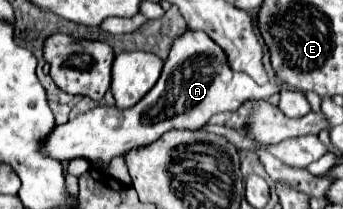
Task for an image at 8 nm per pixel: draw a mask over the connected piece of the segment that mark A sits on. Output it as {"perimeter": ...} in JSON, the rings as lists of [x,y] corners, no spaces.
{"perimeter":[[[188,30],[174,40],[160,80],[136,106],[126,110],[116,106],[96,106],[78,114],[74,120],[68,120],[68,124],[56,126],[46,138],[42,150],[56,160],[86,158],[94,168],[106,170],[114,156],[122,156],[132,148],[148,146],[172,128],[202,128],[218,112],[234,112],[242,102],[268,99],[279,92],[278,85],[258,86],[246,74],[230,70],[224,50],[216,46],[214,40],[204,32]]]}

